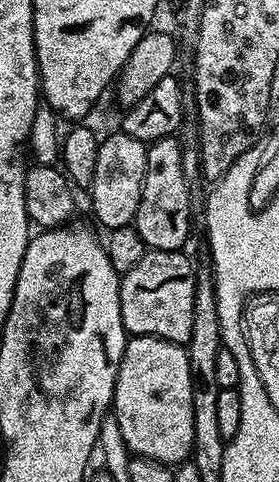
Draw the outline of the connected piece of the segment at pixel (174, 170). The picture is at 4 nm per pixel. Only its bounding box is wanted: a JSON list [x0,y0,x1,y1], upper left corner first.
[133,136,191,253]

